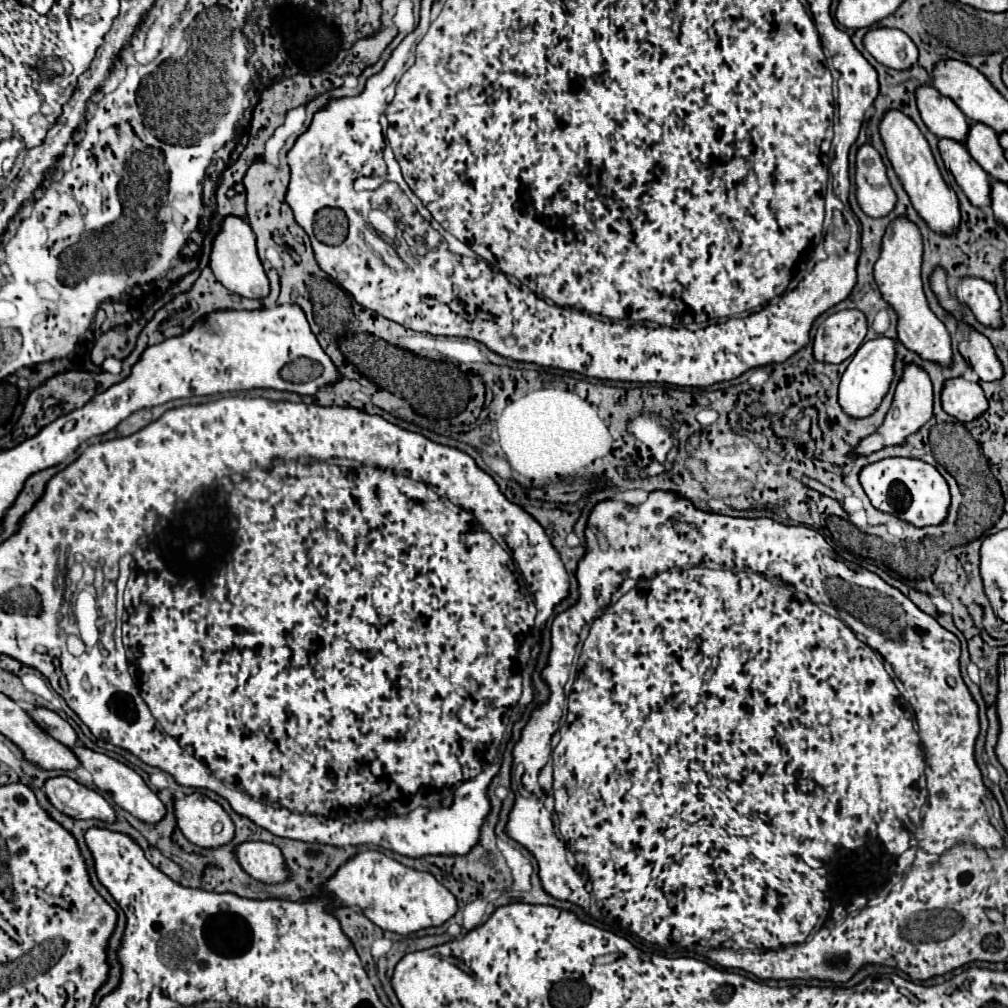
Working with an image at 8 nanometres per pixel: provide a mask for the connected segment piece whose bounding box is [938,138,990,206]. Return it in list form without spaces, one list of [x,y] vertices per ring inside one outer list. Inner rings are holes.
[[[940,138],[938,150],[942,154],[944,166],[952,172],[956,184],[964,190],[968,200],[974,206],[990,206],[990,176],[972,160],[972,156],[968,156],[966,146],[950,138]]]

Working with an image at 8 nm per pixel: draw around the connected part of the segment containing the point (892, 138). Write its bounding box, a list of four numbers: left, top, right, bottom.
[880,110,960,232]

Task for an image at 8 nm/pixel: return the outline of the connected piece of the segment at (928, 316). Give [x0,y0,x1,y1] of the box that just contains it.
[874,216,952,366]

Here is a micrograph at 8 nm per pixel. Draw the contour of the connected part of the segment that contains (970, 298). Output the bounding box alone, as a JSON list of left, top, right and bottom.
[956,276,1000,326]

